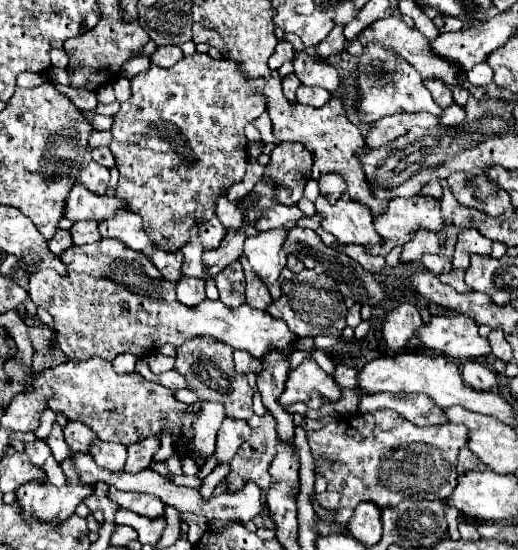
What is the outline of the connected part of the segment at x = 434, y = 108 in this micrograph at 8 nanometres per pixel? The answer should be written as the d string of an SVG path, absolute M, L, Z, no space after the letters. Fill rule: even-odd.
M360 35L360 43L364 45L364 53L356 57L358 101L354 107L362 123L374 123L380 117L402 111L428 111L436 117L442 115L442 109L432 99L432 93L424 87L422 77L418 75L418 71L414 71L414 67L410 67L400 55L392 53L390 49L380 49L380 45L368 41L364 35Z

